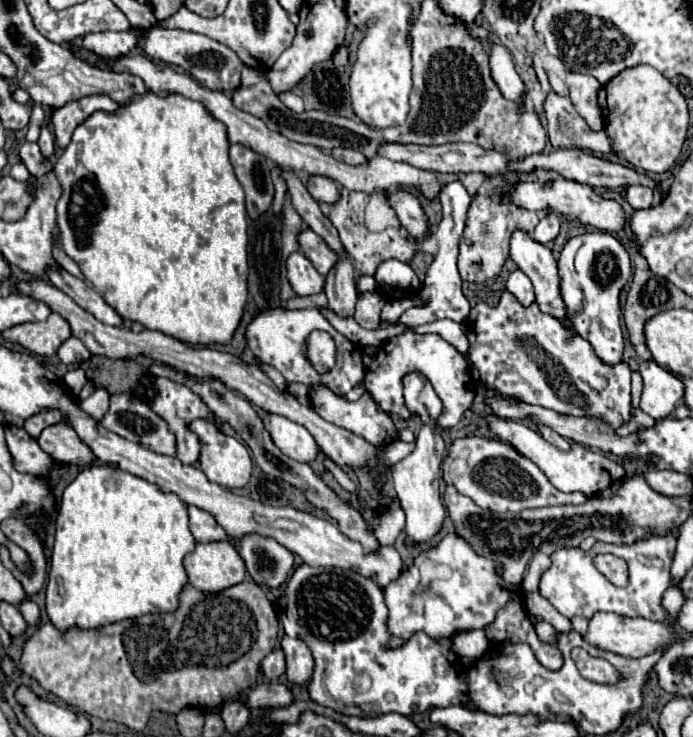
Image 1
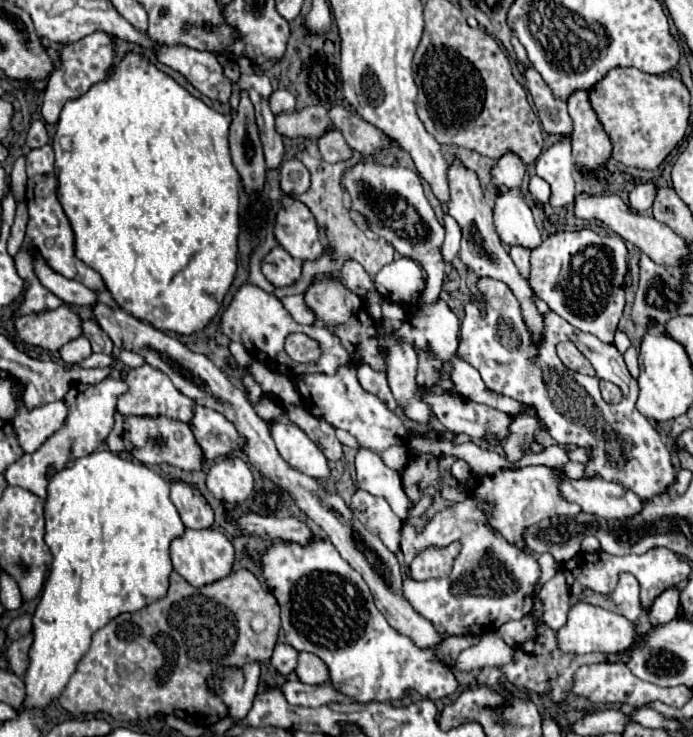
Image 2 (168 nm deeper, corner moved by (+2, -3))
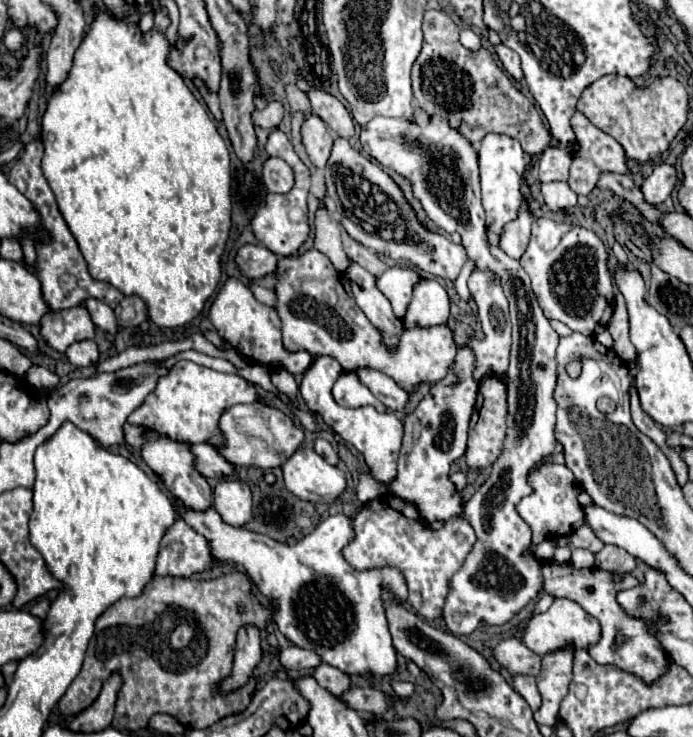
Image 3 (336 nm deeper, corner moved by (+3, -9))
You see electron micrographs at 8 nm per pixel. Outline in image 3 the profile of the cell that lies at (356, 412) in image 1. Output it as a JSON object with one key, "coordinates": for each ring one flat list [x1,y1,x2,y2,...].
{"coordinates":[[317,356,315,362,311,364,311,368,307,370,307,374,303,376,299,392,305,400,305,404,309,406,309,410,319,414,327,426,331,426,347,444,351,444,353,448,357,448,363,454,363,458,369,466,369,472,379,482,391,484,391,480,395,478,395,472,397,472,397,458,399,458,399,448,401,448,401,438,403,438,403,424,395,414,391,414,391,412,379,414,373,406,363,406,363,408,355,408,355,410,339,406,333,400,331,388,341,372,343,372,343,368,333,356]]}

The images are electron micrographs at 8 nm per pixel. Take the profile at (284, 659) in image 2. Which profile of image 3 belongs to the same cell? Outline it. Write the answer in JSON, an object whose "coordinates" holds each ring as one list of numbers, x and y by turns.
{"coordinates":[[289,646,281,652,281,664,287,666,289,670,313,670,321,664,319,654,299,648,299,646]]}

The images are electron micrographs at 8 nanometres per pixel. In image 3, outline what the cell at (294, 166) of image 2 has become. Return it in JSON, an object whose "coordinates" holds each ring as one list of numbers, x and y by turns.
{"coordinates":[[275,156,267,158,263,162,263,184,267,186,269,192,277,192,277,194,289,192,293,184,293,172,287,166,287,162]]}

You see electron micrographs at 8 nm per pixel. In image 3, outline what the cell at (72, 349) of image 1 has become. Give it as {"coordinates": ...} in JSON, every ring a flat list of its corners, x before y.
{"coordinates":[[81,340,67,348,67,358,71,360,71,364,87,368,99,362,99,348,93,340]]}

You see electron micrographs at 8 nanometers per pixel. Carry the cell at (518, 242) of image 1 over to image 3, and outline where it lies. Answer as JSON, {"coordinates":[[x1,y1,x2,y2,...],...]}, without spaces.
{"coordinates":[[485,134,479,148,479,168,481,168,481,194,483,194,483,208,487,218,487,230,499,234,507,220,515,218,523,196,519,196,519,180,525,174,525,168,531,164,531,156,521,148,519,140,507,134]]}

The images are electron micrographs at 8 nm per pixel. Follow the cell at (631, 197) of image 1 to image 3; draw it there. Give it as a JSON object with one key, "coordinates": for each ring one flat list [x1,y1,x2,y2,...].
{"coordinates":[[659,164,653,168,653,172,645,178,641,192,649,204,661,204,675,188,677,184,677,170,671,164]]}

